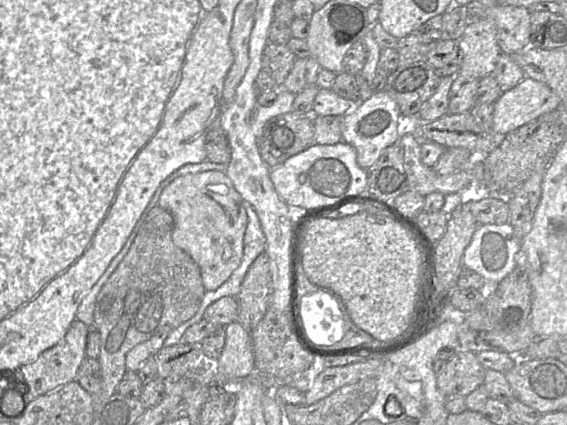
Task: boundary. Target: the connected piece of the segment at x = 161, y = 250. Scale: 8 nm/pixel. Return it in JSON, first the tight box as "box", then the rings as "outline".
{"box":[93,206,205,401],"outline":[[[155,206],[146,215],[138,233],[123,260],[99,291],[93,326],[100,333],[102,387],[95,395],[96,401],[105,401],[117,392],[126,369],[126,355],[136,345],[147,342],[163,329],[174,329],[191,319],[198,311],[205,294],[202,275],[196,262],[172,240],[173,217],[165,209]]]}

